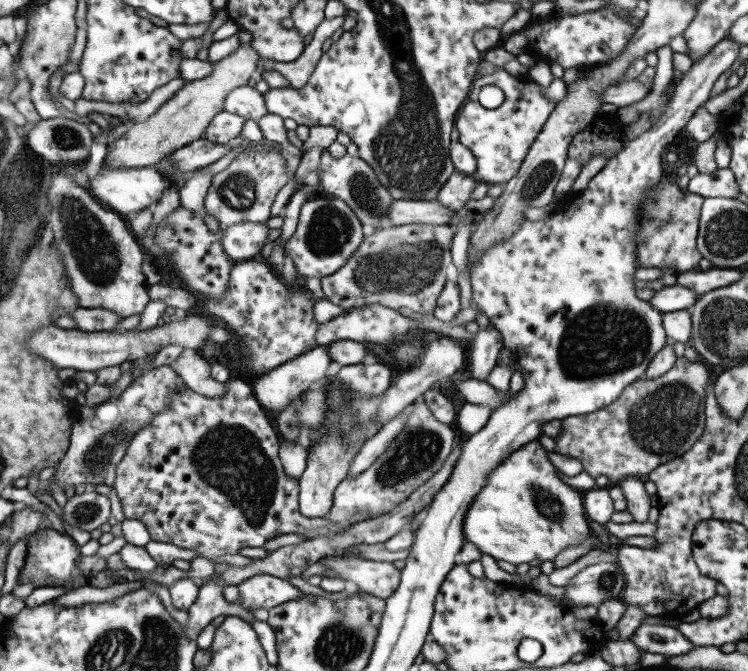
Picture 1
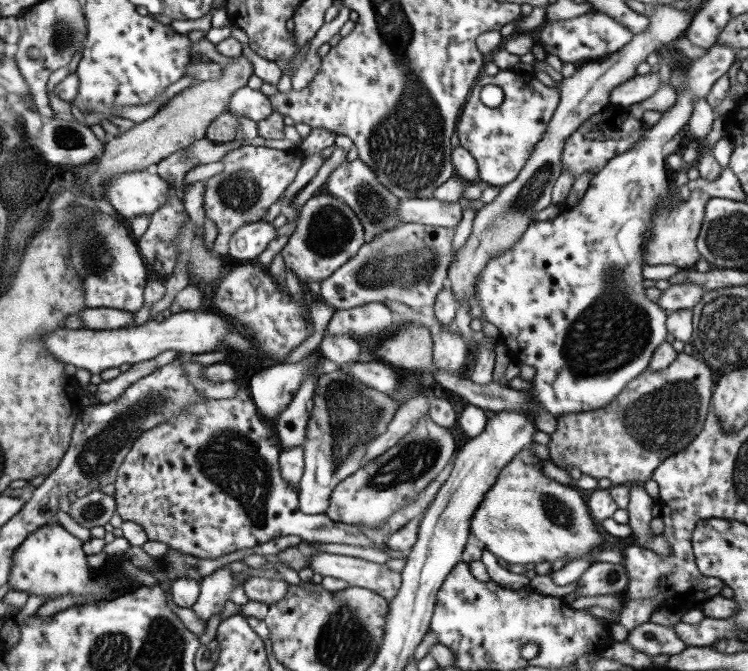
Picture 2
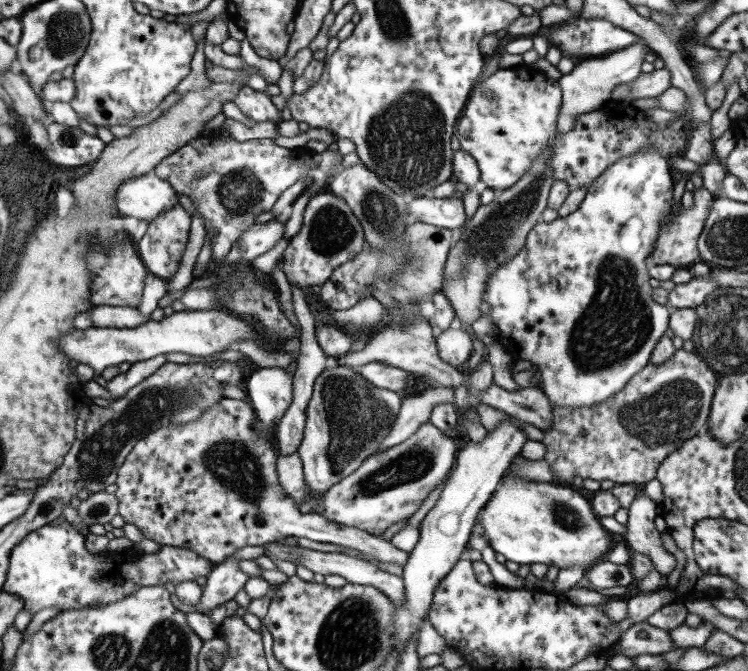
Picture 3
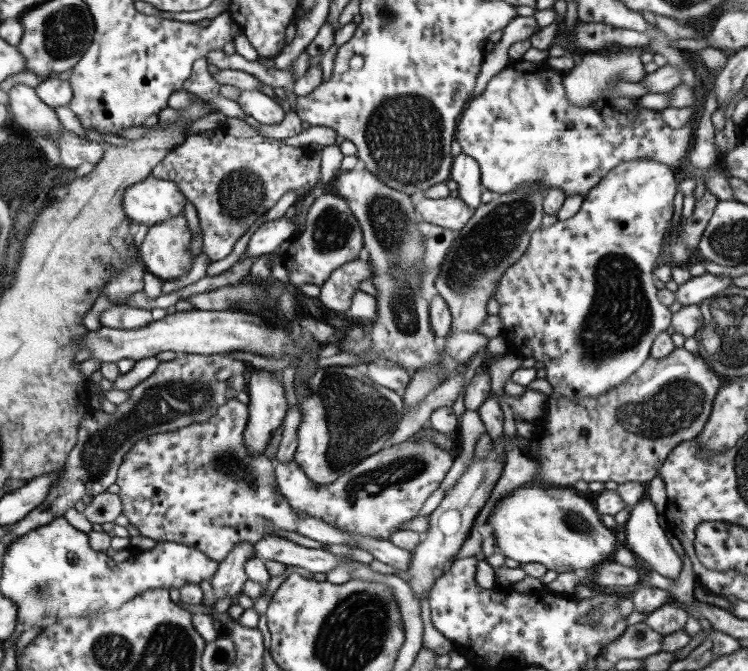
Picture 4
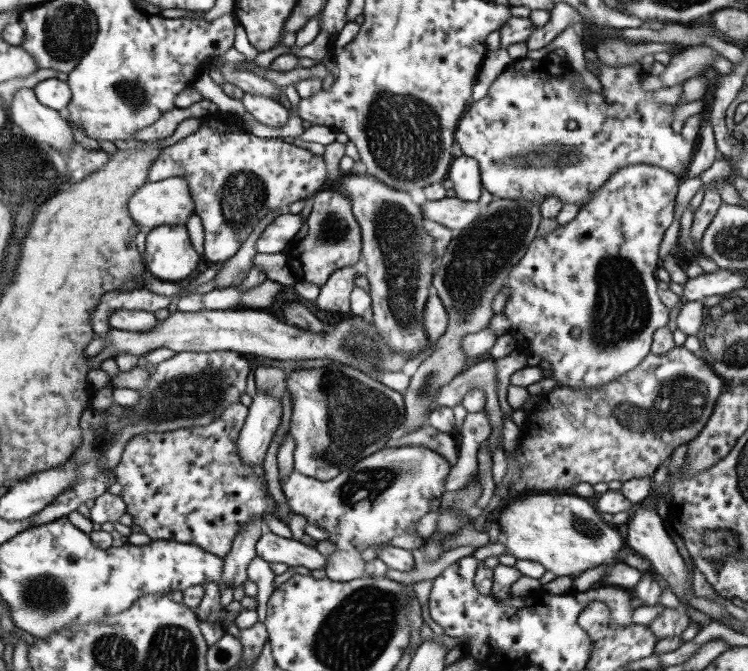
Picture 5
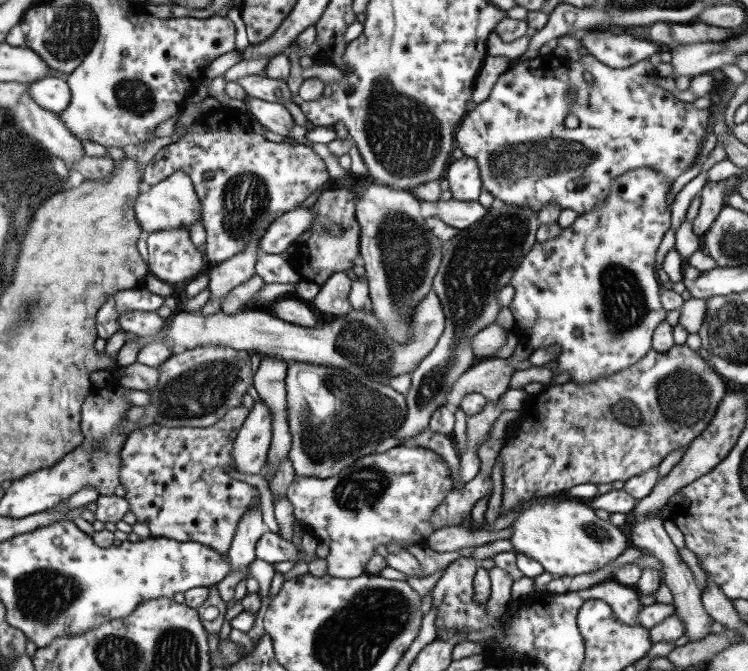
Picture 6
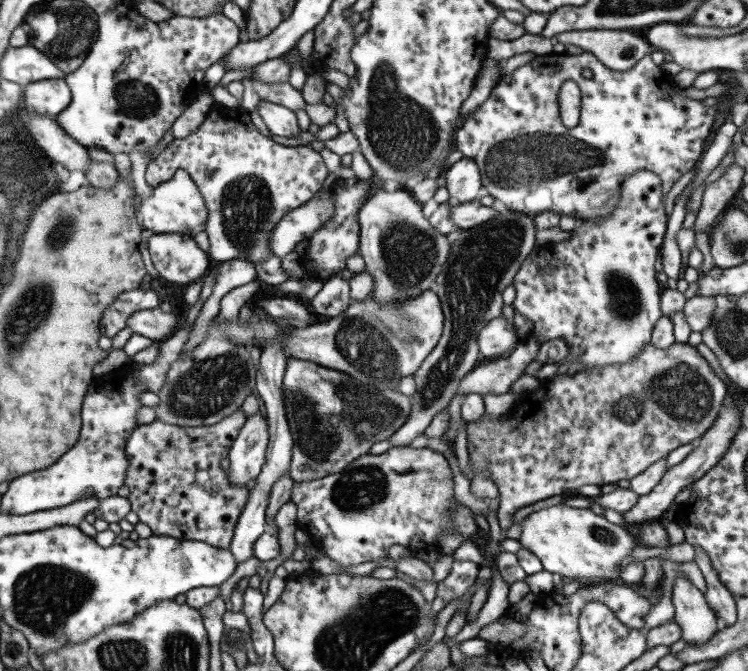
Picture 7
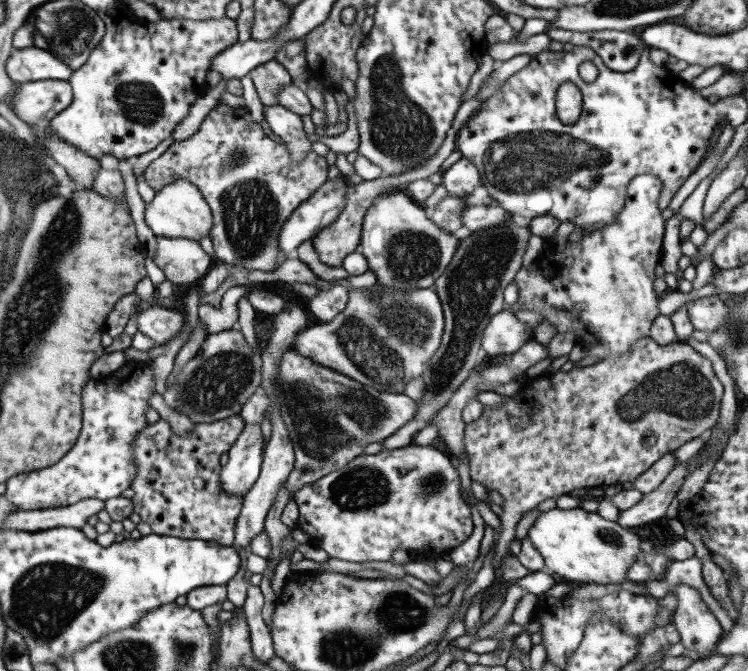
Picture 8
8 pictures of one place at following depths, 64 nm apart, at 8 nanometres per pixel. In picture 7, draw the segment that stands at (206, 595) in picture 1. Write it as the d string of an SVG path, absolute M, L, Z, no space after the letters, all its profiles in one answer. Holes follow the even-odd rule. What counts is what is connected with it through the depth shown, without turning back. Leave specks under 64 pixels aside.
M278 338L272 344L268 344L261 352L256 373L255 391L260 394L260 398L264 401L264 408L266 408L266 416L268 417L267 422L269 423L270 439L265 455L265 464L262 466L261 474L257 477L256 484L250 489L248 502L246 502L246 506L244 506L240 518L238 518L238 523L233 533L233 540L229 549L234 554L236 562L246 562L248 558L254 556L253 547L256 540L268 531L265 514L270 500L270 493L272 493L272 485L281 478L284 472L288 472L291 468L295 441L289 430L282 386L286 370L286 360L287 356L286 352L284 352L284 346L280 346Z

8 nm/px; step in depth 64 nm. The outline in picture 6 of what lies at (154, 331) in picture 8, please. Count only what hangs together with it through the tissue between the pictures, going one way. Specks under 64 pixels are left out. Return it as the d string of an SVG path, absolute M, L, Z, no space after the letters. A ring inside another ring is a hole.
M140 310L128 311L118 317L120 331L134 333L139 337L161 334L169 318L162 318L158 312Z

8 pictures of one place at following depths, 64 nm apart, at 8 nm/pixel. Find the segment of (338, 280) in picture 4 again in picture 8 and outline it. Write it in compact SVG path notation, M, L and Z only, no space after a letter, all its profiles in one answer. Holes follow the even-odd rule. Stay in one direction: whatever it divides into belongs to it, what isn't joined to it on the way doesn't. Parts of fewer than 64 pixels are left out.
M332 284L330 288L326 290L320 290L314 297L310 299L310 303L308 304L309 315L314 316L315 322L328 323L336 317L336 315L346 308L346 304L348 304L348 288L346 286L342 286L342 284Z

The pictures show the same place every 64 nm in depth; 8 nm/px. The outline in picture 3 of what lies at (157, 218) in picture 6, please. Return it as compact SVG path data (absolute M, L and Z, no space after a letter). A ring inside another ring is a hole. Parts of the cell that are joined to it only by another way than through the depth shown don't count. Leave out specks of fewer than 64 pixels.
M154 170L145 175L126 179L118 187L115 195L115 206L123 217L136 217L138 220L147 220L147 222L150 222L150 219L154 219L162 212L173 208L176 204L179 204L178 192L172 188L170 182L156 176Z

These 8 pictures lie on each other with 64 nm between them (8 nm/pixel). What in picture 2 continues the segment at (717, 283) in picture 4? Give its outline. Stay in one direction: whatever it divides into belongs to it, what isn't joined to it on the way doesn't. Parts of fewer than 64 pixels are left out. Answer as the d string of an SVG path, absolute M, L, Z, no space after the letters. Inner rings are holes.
M673 284L662 291L657 303L668 312L693 309L702 300L704 292L700 284Z

